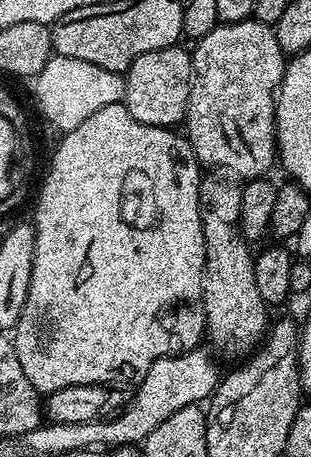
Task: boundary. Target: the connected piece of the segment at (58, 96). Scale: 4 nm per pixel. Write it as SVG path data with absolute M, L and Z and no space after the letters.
M53 55L35 77L34 84L41 114L60 134L74 130L74 126L82 126L90 114L98 114L102 106L121 103L124 98L124 76L121 73L102 70L102 66L94 66L94 62L81 62L78 58Z

